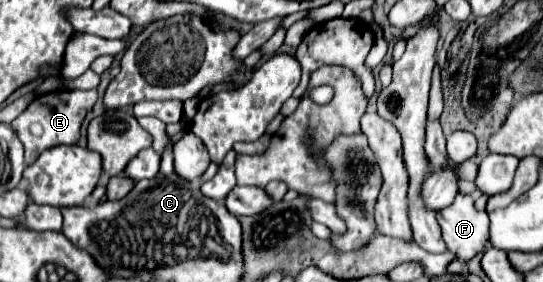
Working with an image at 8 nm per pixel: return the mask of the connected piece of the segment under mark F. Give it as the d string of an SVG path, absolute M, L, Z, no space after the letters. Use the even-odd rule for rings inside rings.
M457 194L453 204L441 208L437 212L437 222L441 226L443 240L447 250L455 252L461 260L471 260L477 252L489 248L489 218L487 212L477 212L473 206L473 198L469 194Z

